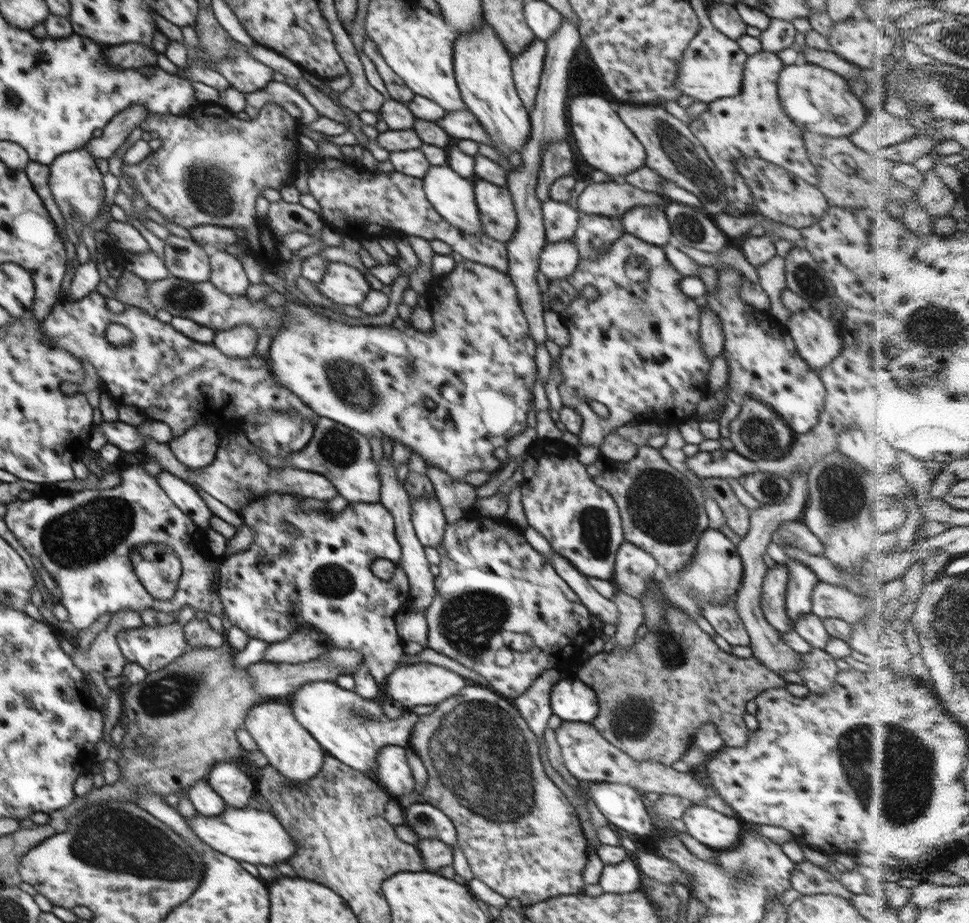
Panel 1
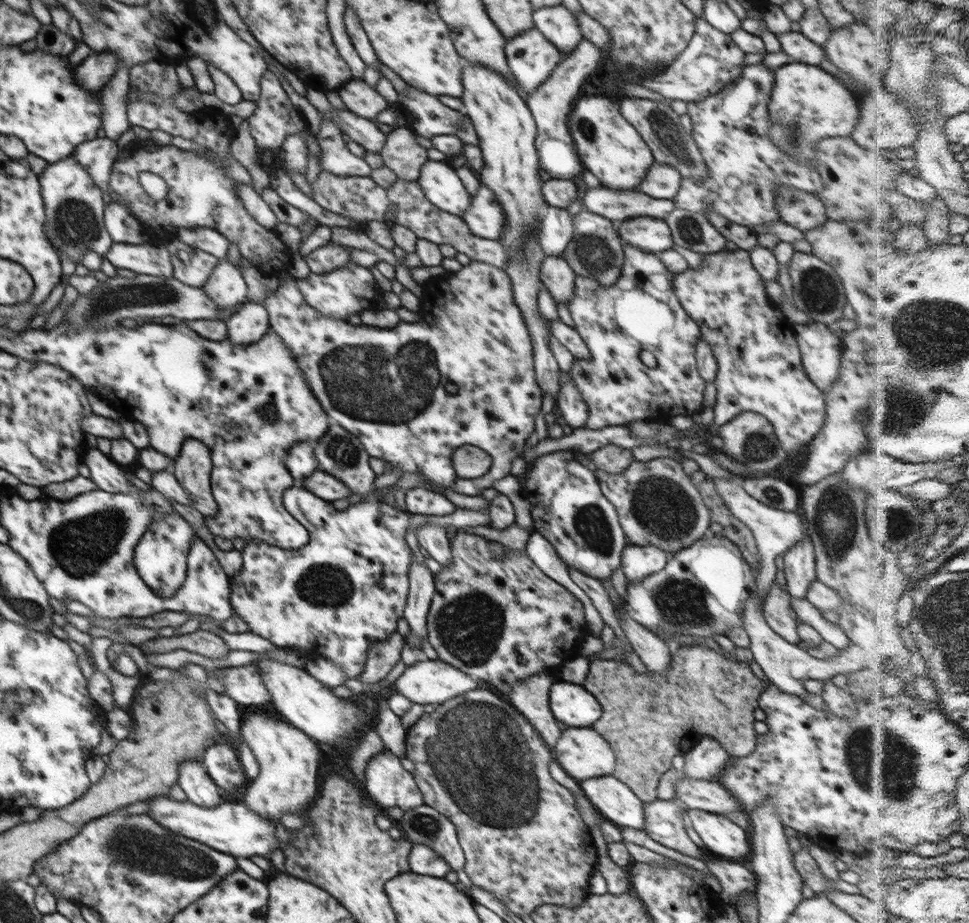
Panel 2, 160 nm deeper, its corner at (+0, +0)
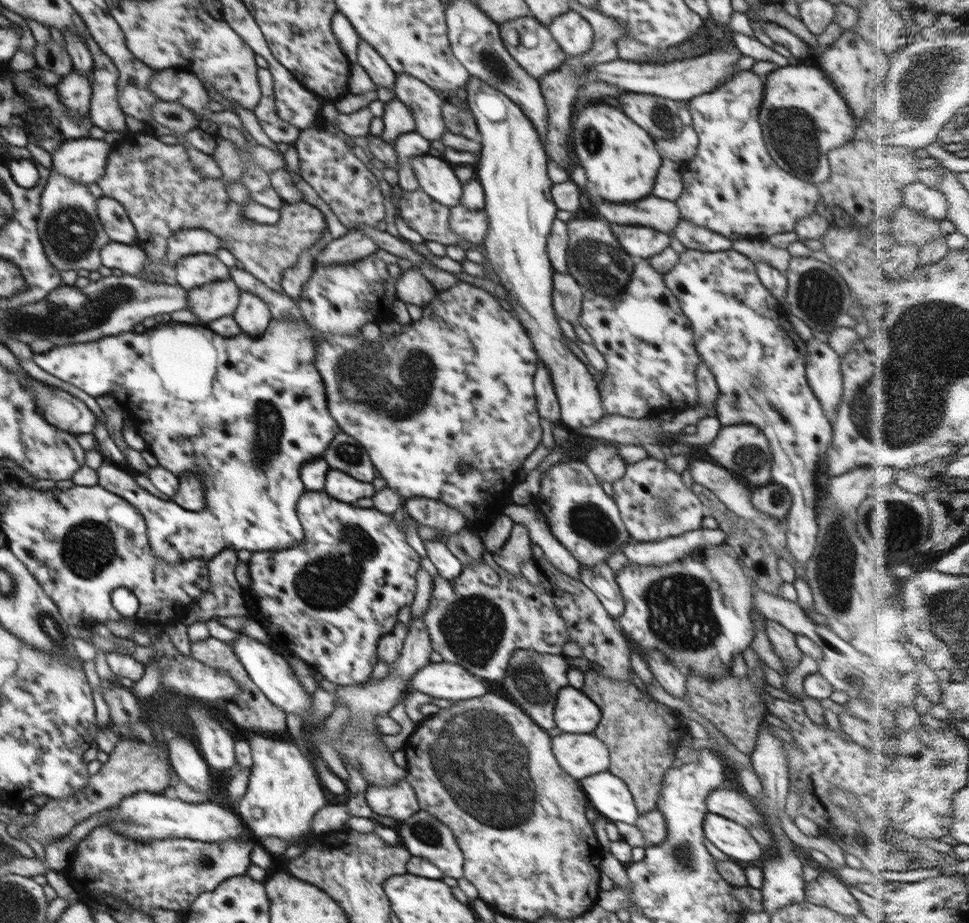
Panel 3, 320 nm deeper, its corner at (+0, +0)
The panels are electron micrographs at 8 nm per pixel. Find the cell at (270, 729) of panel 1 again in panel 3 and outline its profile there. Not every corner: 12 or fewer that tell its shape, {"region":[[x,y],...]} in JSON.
{"region":[[245,732],[253,756],[238,803],[256,839],[295,840],[329,805],[285,735]]}

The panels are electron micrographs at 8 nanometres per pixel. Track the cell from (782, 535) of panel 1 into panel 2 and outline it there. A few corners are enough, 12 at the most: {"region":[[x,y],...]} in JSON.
{"region":[[744,478],[712,479],[729,511],[753,533],[763,602],[775,558],[809,537],[801,511],[776,510],[743,489]]}

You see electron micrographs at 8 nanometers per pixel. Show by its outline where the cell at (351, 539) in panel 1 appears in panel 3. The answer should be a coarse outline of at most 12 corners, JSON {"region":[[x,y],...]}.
{"region":[[302,494],[250,557],[249,613],[360,684],[414,601],[411,523]]}

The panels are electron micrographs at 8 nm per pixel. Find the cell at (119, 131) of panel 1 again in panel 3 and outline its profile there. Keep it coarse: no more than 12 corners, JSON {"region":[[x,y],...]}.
{"region":[[90,136],[54,149],[50,169],[82,185],[106,172],[112,146]]}

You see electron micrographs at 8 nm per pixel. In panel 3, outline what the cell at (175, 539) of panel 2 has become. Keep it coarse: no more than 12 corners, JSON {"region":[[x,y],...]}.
{"region":[[292,318],[33,352],[197,472],[178,508],[106,460],[164,565],[294,548],[342,431]]}

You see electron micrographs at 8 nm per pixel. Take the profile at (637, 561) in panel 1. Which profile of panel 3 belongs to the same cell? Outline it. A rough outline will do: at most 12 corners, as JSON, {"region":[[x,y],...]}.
{"region":[[720,528],[657,542],[629,541],[623,554],[638,566],[672,564],[696,549],[724,545]]}

